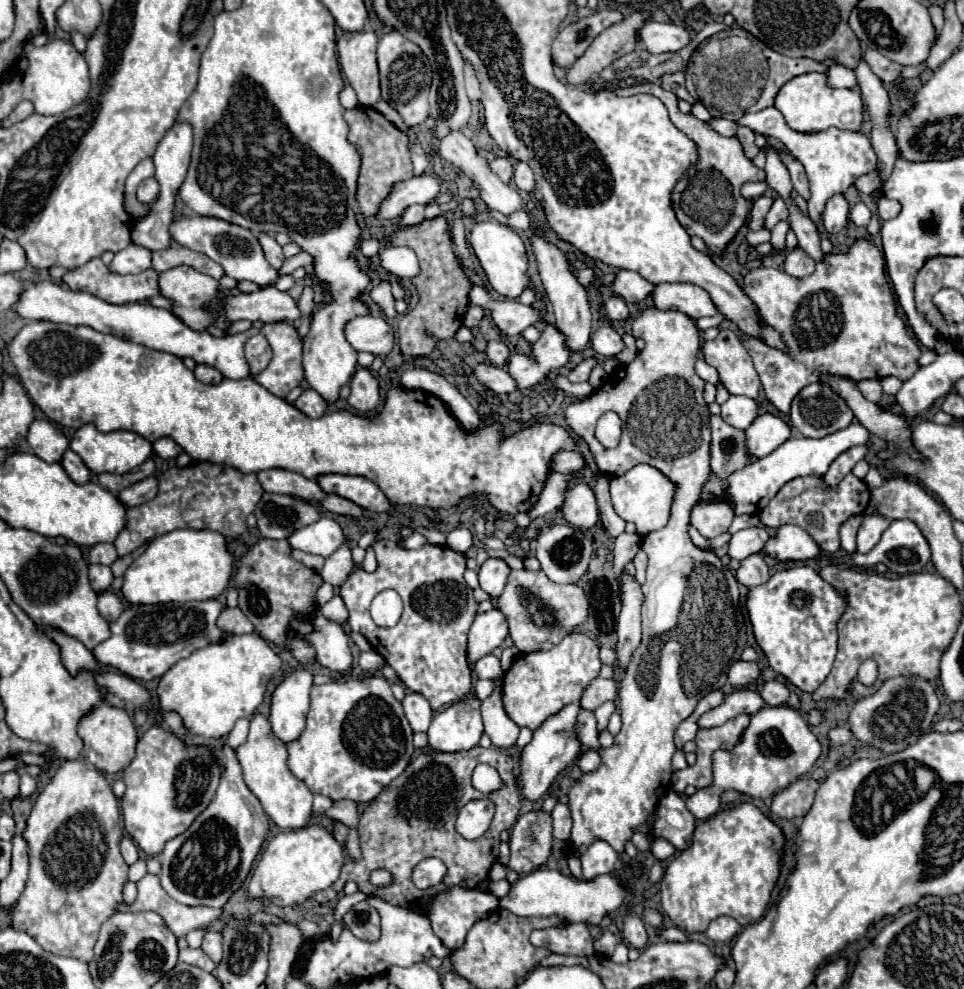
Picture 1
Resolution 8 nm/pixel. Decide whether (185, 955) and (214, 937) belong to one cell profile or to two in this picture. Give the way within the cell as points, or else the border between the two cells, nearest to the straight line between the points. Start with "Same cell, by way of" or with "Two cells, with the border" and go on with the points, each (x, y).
Two cells, with the border (201, 948), (217, 965)

